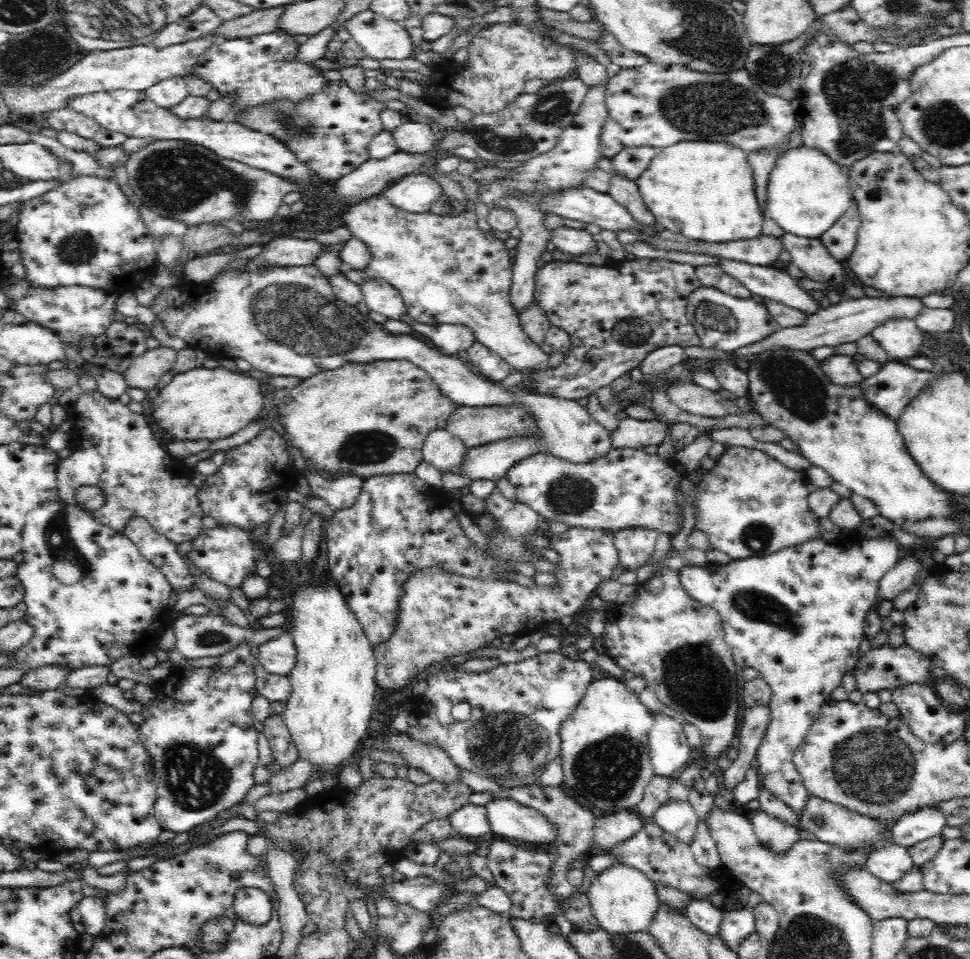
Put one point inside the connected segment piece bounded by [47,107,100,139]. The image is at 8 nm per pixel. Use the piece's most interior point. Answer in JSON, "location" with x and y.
{"location":[64,119]}

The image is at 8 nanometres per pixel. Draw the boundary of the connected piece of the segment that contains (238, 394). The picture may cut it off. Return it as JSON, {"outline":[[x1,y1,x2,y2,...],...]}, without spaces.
{"outline":[[196,367,163,381,151,403,152,418,174,440,220,440,261,418,266,411,265,390,260,379,224,367]]}

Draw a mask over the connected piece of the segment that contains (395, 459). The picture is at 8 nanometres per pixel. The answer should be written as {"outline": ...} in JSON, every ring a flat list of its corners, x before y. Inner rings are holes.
{"outline":[[375,360,370,364,356,364,348,363,340,366,340,368,331,371,322,371,307,379,301,379,299,385,288,388,288,395,285,399,277,405,279,422,284,427,286,435,283,441,287,448,296,446,302,454,302,458,306,462,314,462,316,464,317,472,330,472,330,474,341,474,341,476,348,476,350,474,358,474,363,479,371,476,390,475,390,474,404,474,412,473,416,470,423,461,422,442,424,438,438,428,444,429,449,419,449,416,459,407,449,400,447,396,439,389,435,380,423,368,412,364,407,360]]}

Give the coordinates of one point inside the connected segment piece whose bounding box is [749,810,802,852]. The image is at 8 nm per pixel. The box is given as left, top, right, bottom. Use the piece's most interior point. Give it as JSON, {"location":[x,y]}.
{"location":[775,834]}

